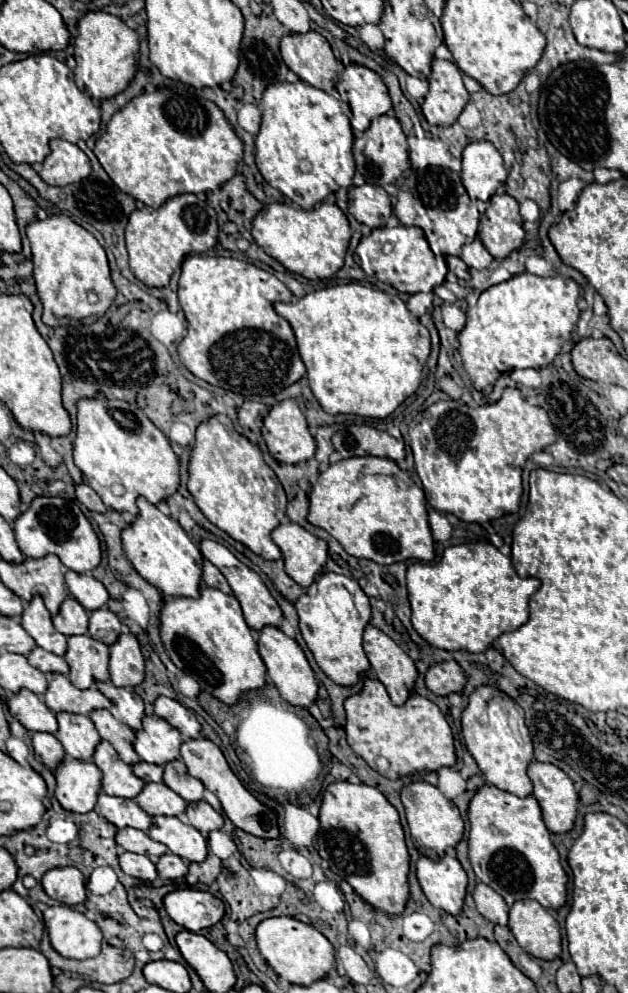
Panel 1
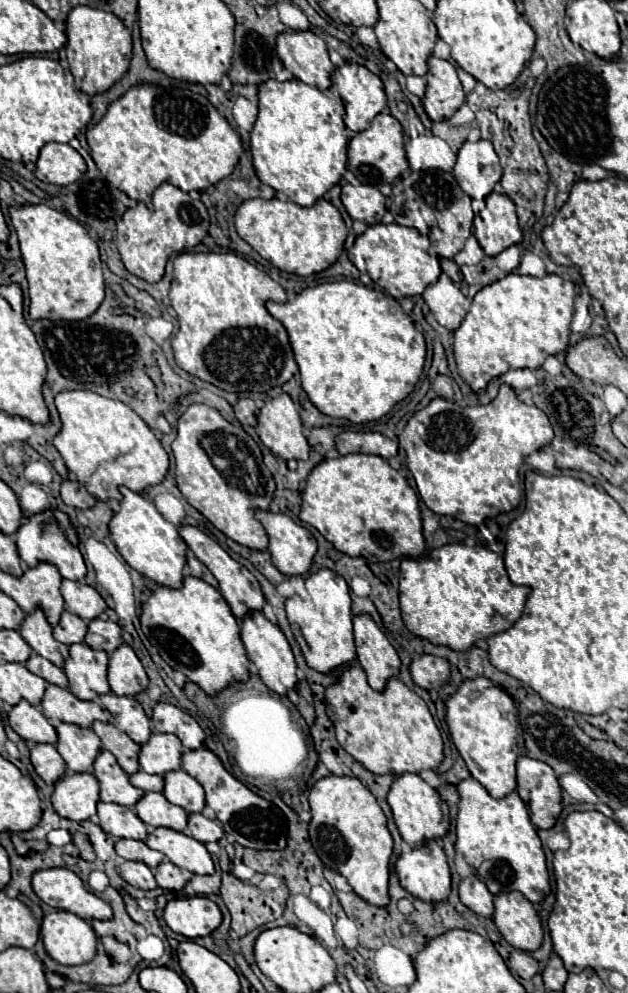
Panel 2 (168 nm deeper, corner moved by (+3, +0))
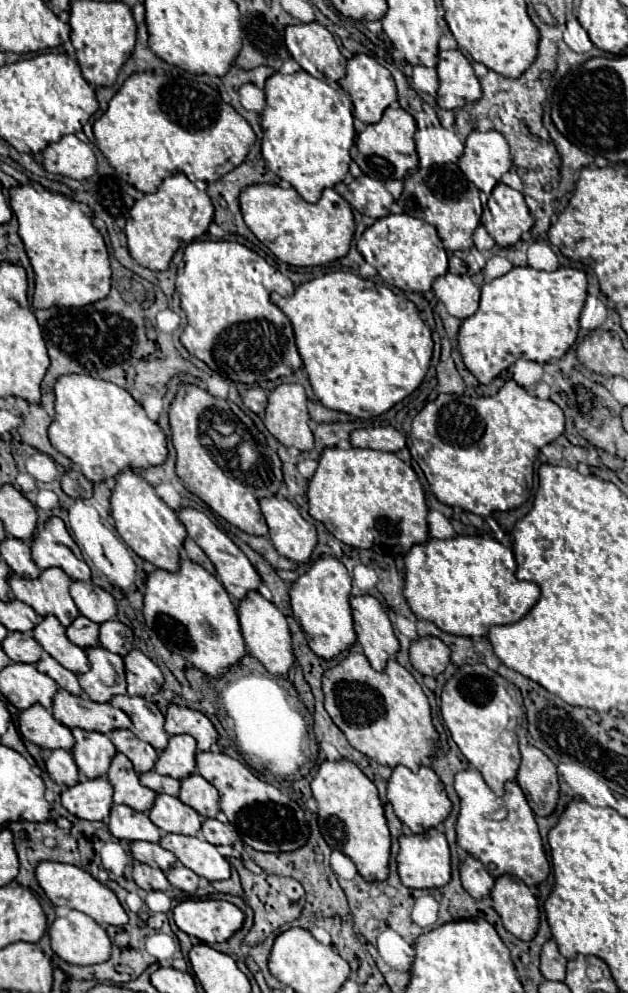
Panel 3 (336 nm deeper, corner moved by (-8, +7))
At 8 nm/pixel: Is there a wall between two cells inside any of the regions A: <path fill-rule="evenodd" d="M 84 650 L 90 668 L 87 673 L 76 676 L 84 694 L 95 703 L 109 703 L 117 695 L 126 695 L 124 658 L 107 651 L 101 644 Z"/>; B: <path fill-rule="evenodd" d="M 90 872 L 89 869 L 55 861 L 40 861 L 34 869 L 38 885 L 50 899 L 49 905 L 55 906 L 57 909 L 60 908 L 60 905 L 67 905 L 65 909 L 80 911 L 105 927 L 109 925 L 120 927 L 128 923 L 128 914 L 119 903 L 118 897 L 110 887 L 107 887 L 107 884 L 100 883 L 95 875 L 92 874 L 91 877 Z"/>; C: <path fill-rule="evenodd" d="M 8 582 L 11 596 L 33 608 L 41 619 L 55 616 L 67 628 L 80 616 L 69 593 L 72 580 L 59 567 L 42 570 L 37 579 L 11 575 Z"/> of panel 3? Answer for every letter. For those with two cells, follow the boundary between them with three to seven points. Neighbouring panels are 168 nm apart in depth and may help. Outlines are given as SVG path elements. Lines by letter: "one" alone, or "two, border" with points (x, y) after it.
A: one
B: one
C: one

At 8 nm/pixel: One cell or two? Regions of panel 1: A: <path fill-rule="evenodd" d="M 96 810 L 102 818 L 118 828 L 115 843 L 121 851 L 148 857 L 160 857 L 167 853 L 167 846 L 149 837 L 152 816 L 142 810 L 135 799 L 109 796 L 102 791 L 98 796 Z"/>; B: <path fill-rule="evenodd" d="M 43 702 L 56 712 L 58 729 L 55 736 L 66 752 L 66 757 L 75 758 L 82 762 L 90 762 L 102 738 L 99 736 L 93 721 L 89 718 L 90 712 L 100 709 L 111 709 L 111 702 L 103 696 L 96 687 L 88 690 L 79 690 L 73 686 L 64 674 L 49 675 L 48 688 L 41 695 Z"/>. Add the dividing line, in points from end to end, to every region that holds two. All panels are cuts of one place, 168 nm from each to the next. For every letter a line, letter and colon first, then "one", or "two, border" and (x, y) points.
A: two, border (118, 829), (129, 826), (142, 829), (147, 833)
B: two, border (56, 713), (58, 711), (69, 711), (88, 715)

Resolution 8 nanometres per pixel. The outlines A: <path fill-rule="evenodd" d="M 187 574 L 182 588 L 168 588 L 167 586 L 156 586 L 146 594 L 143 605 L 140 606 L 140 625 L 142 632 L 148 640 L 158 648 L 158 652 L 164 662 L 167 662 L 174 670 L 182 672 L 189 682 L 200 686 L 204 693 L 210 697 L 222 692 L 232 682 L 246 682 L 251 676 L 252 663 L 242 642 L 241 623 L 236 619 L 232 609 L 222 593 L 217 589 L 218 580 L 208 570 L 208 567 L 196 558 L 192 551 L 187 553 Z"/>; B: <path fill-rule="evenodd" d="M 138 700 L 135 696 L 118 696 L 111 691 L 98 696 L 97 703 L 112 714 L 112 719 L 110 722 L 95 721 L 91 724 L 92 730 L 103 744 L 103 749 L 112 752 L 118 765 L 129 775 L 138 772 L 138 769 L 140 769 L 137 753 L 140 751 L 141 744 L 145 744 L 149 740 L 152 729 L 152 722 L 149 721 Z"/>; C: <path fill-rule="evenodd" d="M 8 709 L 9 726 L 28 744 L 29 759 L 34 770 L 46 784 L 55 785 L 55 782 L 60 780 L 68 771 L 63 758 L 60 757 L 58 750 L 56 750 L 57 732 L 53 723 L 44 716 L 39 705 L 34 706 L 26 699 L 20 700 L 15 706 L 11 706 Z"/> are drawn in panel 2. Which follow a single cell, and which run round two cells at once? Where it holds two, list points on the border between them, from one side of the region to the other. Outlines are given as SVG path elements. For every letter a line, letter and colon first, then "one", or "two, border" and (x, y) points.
A: two, border (187, 574), (199, 577), (216, 588)
B: two, border (110, 722), (127, 733), (140, 745)
C: two, border (28, 744), (41, 741), (55, 745)

